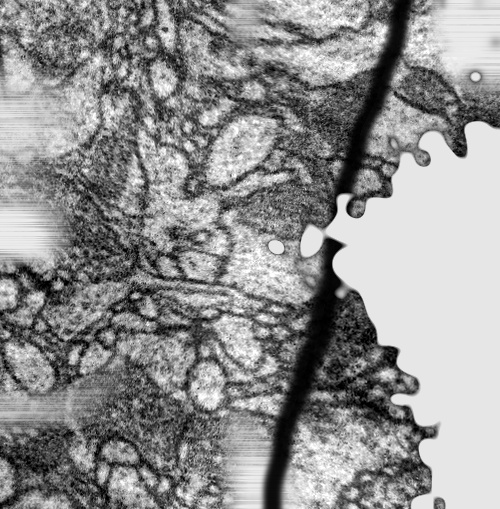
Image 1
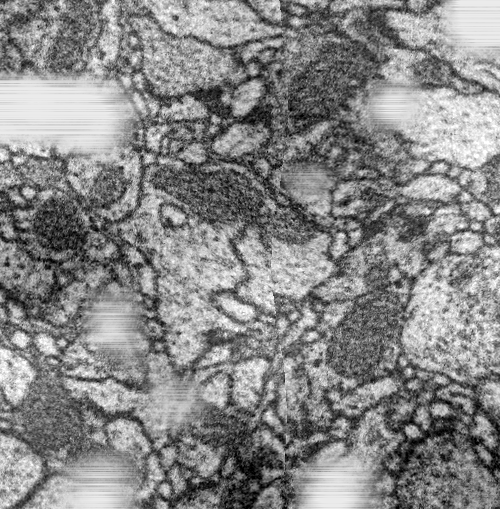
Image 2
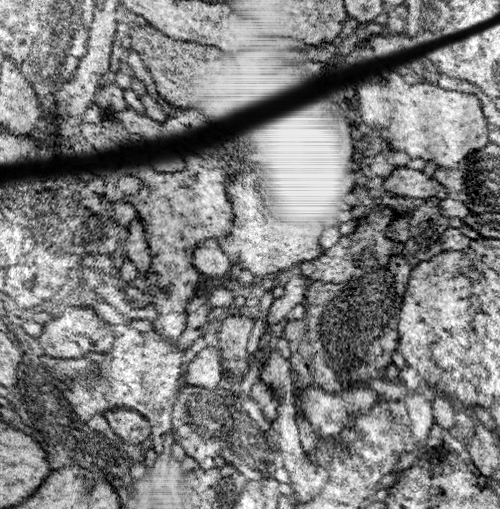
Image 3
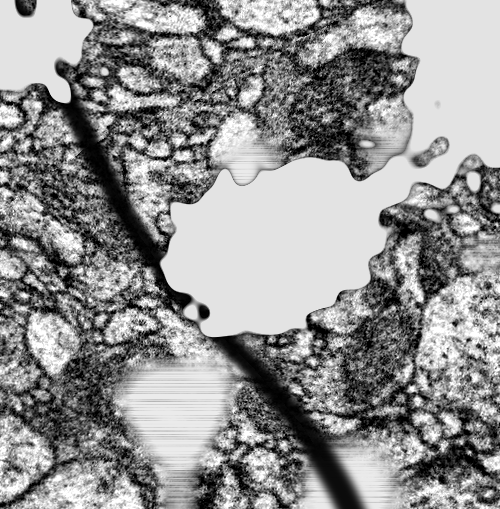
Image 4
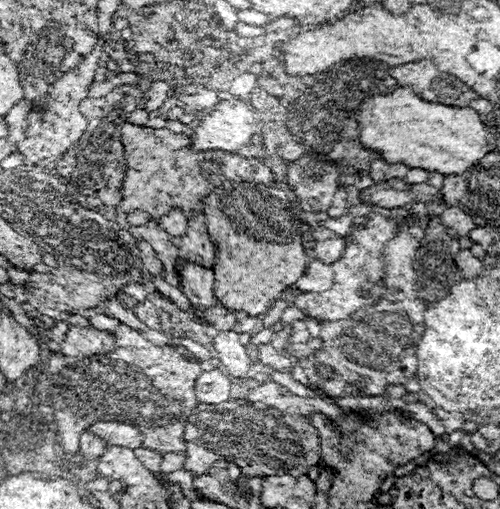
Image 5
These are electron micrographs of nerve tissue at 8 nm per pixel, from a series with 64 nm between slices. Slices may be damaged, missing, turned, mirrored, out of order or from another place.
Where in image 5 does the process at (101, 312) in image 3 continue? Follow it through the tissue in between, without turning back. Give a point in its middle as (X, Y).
(103, 323)

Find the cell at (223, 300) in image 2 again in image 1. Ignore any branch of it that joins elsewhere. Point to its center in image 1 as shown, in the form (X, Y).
(201, 268)

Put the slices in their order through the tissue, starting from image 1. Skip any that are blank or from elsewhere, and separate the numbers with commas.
1, 5, 4, 3, 2

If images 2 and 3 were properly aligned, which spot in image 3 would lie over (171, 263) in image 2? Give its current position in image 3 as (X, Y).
(162, 211)

